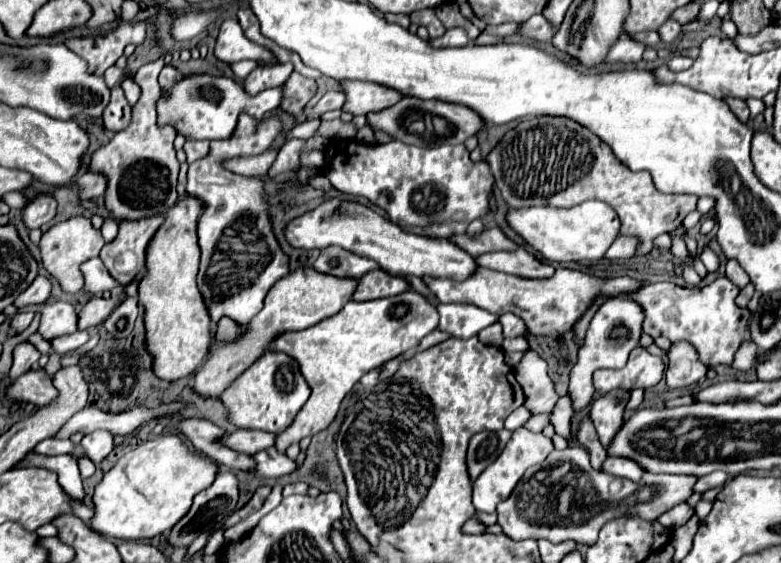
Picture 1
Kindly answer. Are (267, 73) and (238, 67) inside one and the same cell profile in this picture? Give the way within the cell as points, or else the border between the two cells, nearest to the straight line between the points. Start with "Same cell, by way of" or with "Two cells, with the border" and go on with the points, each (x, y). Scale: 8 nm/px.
Two cells, with the border (242, 82), (250, 75), (250, 72), (252, 72), (252, 70), (255, 70), (260, 64)

